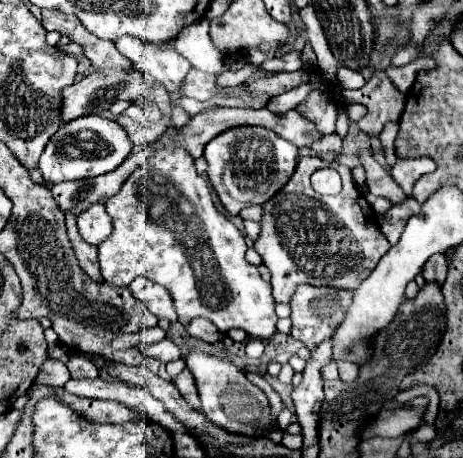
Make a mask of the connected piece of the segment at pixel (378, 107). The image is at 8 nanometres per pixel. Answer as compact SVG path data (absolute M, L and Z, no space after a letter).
M373 69L371 79L357 91L343 91L347 105L359 103L367 107L367 115L359 121L365 133L379 133L387 121L399 121L405 109L405 93L401 93L383 69Z

